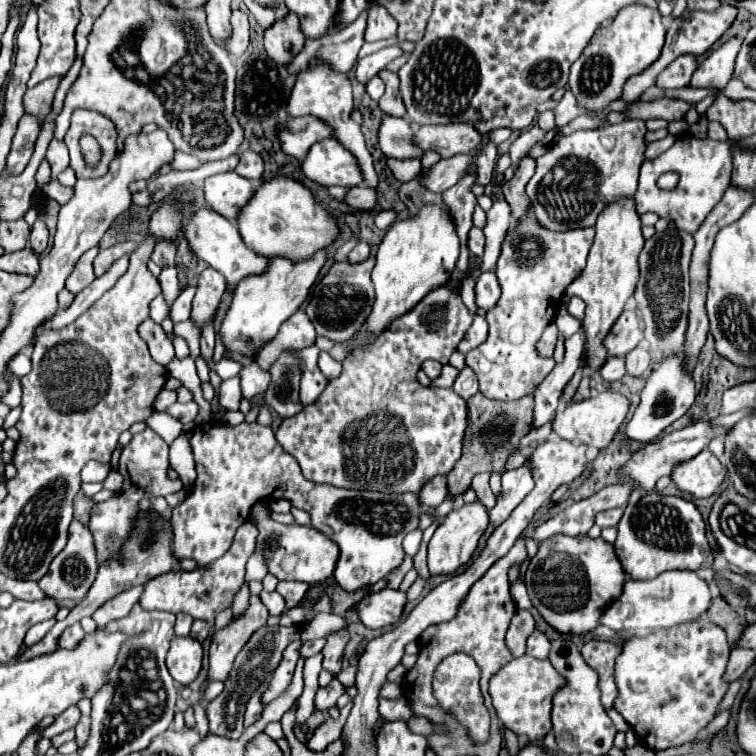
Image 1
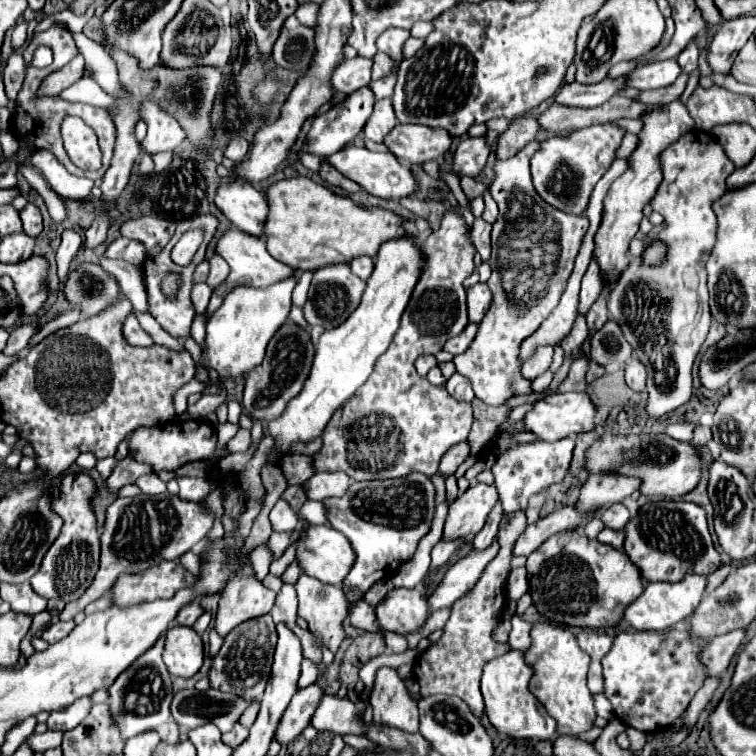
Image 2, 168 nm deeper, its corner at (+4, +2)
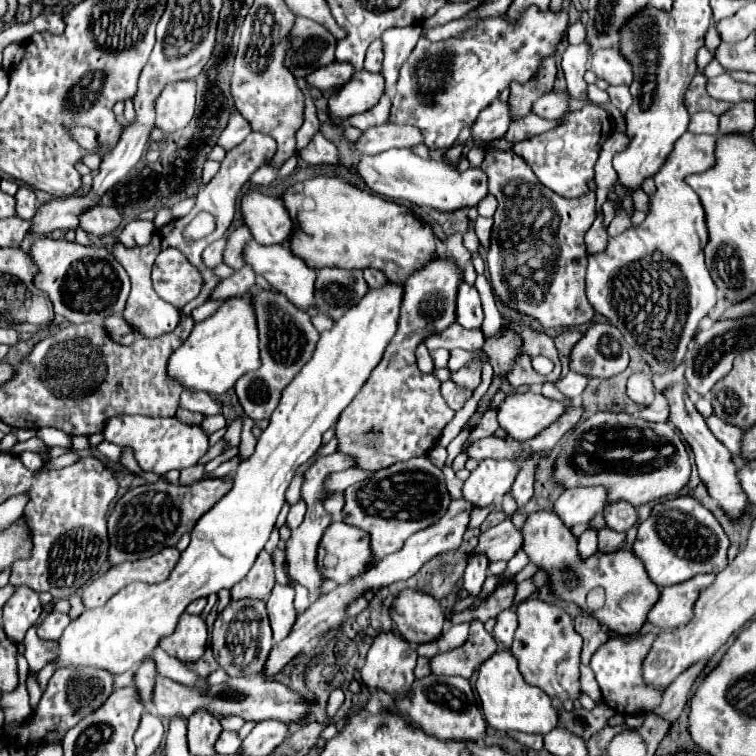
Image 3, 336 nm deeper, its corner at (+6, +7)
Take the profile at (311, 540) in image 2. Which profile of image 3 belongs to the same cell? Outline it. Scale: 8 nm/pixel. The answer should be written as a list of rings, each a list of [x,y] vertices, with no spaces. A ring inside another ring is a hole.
[[[334,522],[320,542],[318,566],[322,576],[346,584],[364,574],[374,562],[370,534],[346,522]]]

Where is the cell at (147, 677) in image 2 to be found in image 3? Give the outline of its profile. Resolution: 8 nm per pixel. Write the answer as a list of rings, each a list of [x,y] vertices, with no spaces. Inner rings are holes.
[[[144,660],[142,666],[136,670],[134,682],[136,688],[140,690],[140,698],[144,698],[144,702],[148,704],[152,700],[152,682],[156,678],[156,668],[152,666],[152,660]]]

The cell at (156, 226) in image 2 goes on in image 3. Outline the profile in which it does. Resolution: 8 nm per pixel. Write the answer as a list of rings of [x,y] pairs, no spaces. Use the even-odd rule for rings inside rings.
[[[96,204],[96,206],[86,208],[78,220],[80,220],[80,228],[84,232],[94,234],[94,236],[102,236],[102,234],[110,234],[112,230],[116,230],[118,224],[122,222],[122,216],[116,208]]]

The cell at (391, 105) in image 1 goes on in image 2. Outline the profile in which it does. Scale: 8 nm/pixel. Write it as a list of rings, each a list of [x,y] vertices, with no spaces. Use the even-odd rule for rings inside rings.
[[[376,53],[374,55],[374,67],[372,67],[372,77],[384,77],[394,73],[394,59],[390,59],[386,53]]]

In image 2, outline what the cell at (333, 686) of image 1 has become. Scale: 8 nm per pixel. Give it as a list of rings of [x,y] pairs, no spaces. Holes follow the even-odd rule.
[[[312,683],[306,689],[296,691],[294,699],[290,701],[290,705],[276,729],[276,739],[280,743],[288,743],[288,741],[296,739],[302,733],[302,729],[310,725],[310,719],[312,719],[314,711],[318,709],[322,695],[324,695],[324,689],[318,683]]]

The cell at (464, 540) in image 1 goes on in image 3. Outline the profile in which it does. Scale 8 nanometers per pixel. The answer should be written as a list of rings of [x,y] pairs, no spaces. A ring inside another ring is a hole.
[[[482,460],[464,482],[464,500],[472,502],[476,508],[496,502],[512,488],[518,470],[518,460]]]

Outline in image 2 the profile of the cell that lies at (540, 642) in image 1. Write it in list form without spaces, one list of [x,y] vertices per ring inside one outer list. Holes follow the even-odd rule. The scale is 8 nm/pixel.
[[[516,615],[512,617],[512,631],[510,631],[510,639],[508,639],[512,649],[520,649],[520,651],[530,649],[530,645],[532,645],[530,629],[532,629],[530,623],[526,623],[524,619],[520,619]]]

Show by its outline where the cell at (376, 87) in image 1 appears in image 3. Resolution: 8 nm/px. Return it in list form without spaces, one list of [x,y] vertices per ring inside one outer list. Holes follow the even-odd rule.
[[[404,26],[404,28],[392,28],[382,34],[384,42],[384,64],[382,64],[382,76],[386,80],[386,92],[394,90],[398,82],[400,68],[406,62],[406,58],[412,54],[418,38],[420,38],[420,26]]]

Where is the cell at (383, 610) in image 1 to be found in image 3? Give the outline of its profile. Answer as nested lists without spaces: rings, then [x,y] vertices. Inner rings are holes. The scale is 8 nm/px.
[[[404,590],[394,600],[390,616],[400,634],[412,644],[426,644],[442,634],[446,614],[440,602],[424,592]]]

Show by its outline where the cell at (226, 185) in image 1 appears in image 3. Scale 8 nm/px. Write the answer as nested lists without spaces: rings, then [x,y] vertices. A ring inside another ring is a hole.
[[[248,192],[242,200],[244,222],[254,234],[254,240],[272,246],[292,240],[292,220],[282,200],[256,192]]]

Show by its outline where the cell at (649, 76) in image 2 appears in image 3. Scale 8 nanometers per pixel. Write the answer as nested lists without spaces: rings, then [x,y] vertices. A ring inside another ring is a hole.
[[[600,48],[592,52],[588,60],[588,68],[600,80],[606,80],[610,86],[620,86],[620,84],[630,86],[632,82],[632,70],[628,62],[624,62],[622,54],[614,48]]]

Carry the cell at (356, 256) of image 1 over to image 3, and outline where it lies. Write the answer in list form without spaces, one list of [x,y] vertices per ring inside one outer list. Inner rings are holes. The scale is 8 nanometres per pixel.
[[[364,270],[364,278],[370,288],[382,288],[386,284],[384,274],[380,274],[378,270]]]

